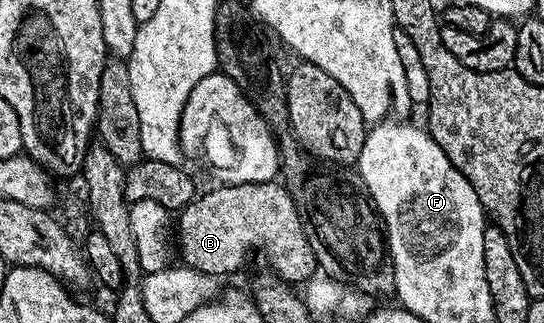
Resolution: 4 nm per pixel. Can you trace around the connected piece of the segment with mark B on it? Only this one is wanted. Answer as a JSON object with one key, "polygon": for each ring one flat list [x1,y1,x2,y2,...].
{"polygon":[[273,180,264,183,232,183,218,184,215,190,206,195,195,197,176,218,176,246,182,249,181,261,193,266,202,274,234,274,246,262,246,257,253,250,260,249,264,257,270,261,269,269,287,284,305,284,315,277,318,261,312,252,312,244,308,244,308,236,304,236,304,224,300,220,300,212,296,212,296,204,281,181]]}

